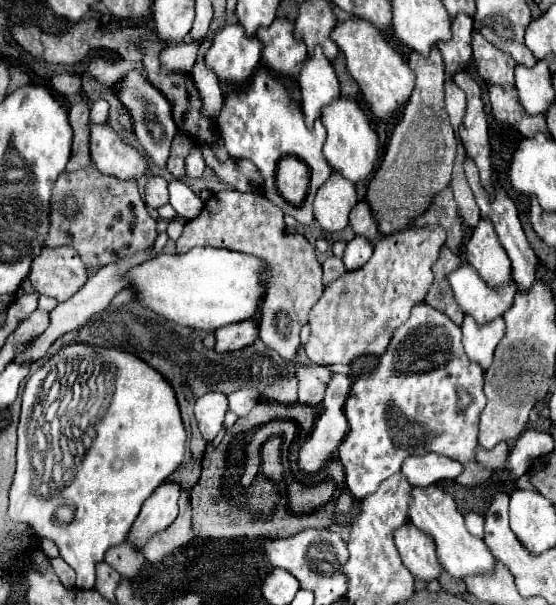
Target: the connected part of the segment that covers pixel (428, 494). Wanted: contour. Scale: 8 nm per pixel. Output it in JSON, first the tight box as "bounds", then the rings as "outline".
{"bounds":[410,486,494,580],"outline":[[[426,486],[426,488],[412,488],[410,492],[410,522],[420,528],[424,534],[432,536],[436,542],[436,556],[442,562],[444,570],[452,574],[456,580],[462,580],[466,576],[492,572],[494,568],[494,556],[490,554],[488,546],[472,536],[464,524],[464,516],[458,512],[456,502],[450,494],[446,494],[438,486]]]}

